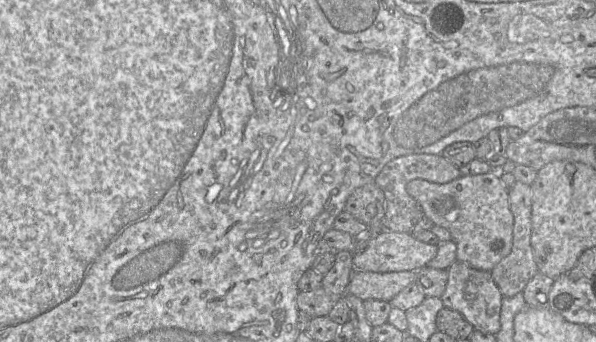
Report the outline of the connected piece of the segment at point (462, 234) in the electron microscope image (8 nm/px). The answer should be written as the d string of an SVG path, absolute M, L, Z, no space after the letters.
M497 170L460 176L447 183L413 179L406 190L422 207L434 225L446 228L457 245L457 260L478 270L492 271L512 249L514 217L508 190Z

